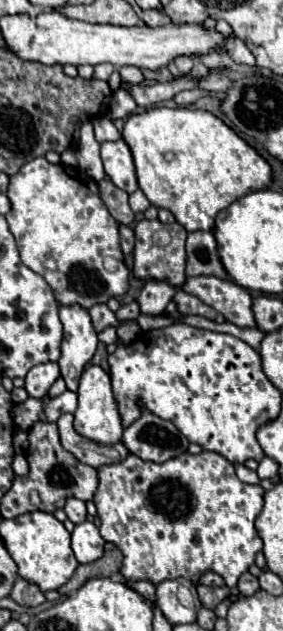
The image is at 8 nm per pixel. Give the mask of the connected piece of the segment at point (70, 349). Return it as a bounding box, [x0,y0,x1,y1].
[58,306,98,392]

